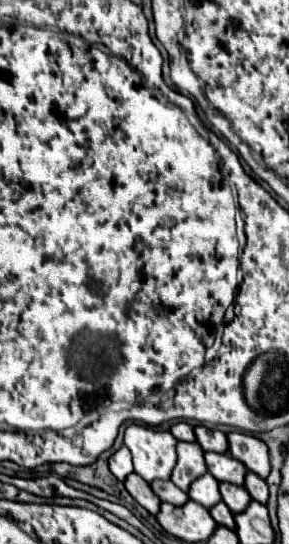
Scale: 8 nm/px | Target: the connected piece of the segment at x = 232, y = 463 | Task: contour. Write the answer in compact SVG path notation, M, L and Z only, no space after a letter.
M206 453L206 465L220 483L228 481L234 485L244 485L246 467L242 467L242 463L238 463L230 453Z

